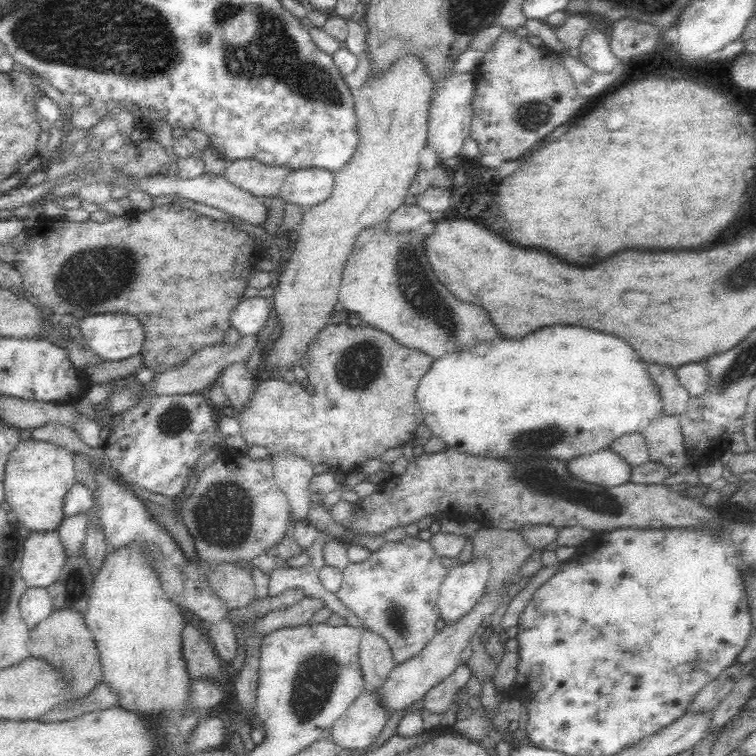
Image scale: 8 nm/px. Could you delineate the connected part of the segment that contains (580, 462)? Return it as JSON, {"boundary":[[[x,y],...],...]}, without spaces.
{"boundary":[[[609,448],[581,454],[565,462],[572,480],[604,488],[628,482],[631,465]]]}

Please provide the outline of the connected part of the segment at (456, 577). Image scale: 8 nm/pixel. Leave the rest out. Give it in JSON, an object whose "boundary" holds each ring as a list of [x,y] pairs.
{"boundary":[[[486,560],[454,564],[441,585],[437,606],[446,625],[458,623],[480,602],[490,567]]]}

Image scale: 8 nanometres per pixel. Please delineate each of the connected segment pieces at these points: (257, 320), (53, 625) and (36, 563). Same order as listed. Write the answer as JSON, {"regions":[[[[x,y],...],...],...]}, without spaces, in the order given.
{"regions":[[[[258,295],[243,298],[229,312],[229,326],[241,332],[242,335],[256,334],[266,324],[272,300]]],[[[53,610],[49,618],[29,628],[27,648],[32,657],[40,657],[51,664],[63,678],[66,703],[82,703],[103,682],[104,675],[94,636],[85,624],[85,616],[75,610]]],[[[58,530],[50,533],[30,533],[21,549],[24,554],[22,554],[19,574],[28,587],[47,588],[59,580],[68,558],[59,539]]]]}

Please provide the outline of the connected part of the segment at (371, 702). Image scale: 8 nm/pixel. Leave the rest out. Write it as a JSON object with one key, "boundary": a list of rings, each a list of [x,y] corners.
{"boundary":[[[375,692],[362,694],[332,723],[330,739],[340,749],[362,750],[378,738],[387,720],[388,714],[378,706]]]}

